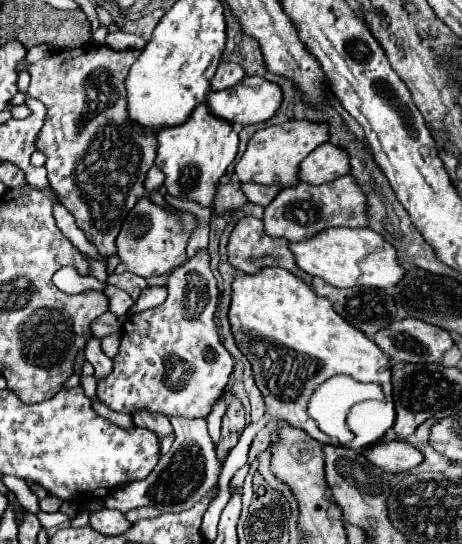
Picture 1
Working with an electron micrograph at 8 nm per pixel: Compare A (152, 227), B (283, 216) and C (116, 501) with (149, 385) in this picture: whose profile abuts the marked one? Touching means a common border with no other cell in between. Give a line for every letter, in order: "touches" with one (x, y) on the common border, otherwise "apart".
A: touches (178, 265)
B: apart
C: touches (187, 418)

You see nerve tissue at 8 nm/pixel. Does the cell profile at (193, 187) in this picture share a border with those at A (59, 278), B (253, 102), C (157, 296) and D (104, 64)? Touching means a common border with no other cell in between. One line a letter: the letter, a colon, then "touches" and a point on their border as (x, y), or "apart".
A: apart
B: touches (219, 118)
C: apart
D: touches (156, 148)

